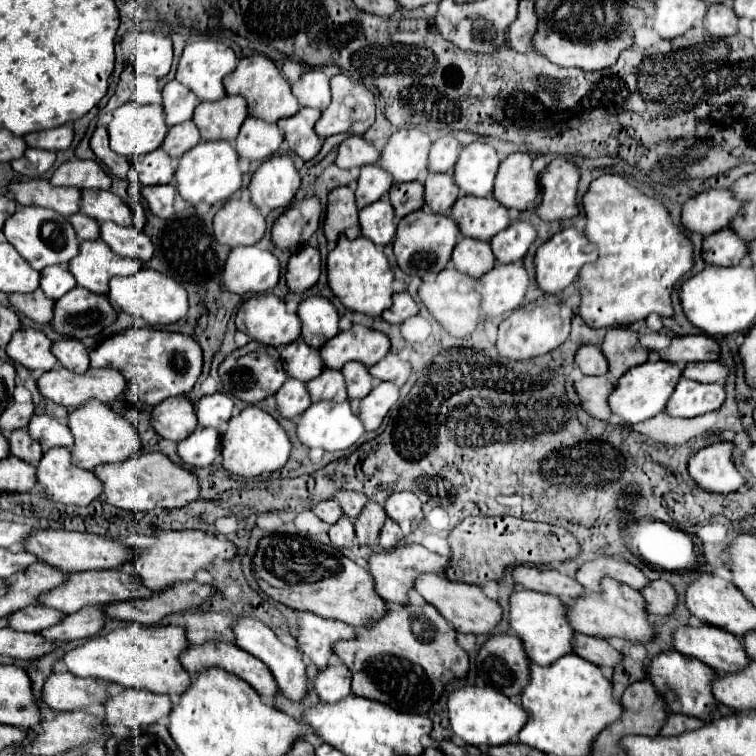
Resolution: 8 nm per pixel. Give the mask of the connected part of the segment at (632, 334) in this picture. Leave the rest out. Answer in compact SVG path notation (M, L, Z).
M628 327L610 329L602 343L602 351L614 377L622 377L630 367L646 363L650 355L650 351L640 345L640 335Z

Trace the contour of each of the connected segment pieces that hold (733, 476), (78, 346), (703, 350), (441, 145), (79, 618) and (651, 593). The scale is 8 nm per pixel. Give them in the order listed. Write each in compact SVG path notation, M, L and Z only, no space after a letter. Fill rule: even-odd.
M720 441L710 447L700 449L690 461L690 477L712 493L734 493L746 485L746 479L740 475L732 459L734 443Z
M62 339L52 345L54 355L58 357L60 365L74 371L74 373L84 373L90 367L88 359L88 349L84 347L82 341L76 339Z
M686 335L686 337L676 337L668 349L660 351L660 357L670 363L718 361L720 345L710 335Z
M442 137L432 143L430 149L430 171L450 173L456 165L456 157L460 155L460 143L454 137Z
M88 607L80 609L68 617L64 617L60 623L40 631L48 641L74 641L74 639L86 639L96 635L104 625L104 611L100 607Z
M650 581L640 593L646 601L648 615L668 615L676 605L676 593L668 581Z

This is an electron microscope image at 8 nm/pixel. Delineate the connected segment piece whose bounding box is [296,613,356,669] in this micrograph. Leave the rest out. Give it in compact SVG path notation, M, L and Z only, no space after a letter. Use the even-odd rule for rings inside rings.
M298 613L298 649L320 669L330 663L330 645L338 639L352 639L354 627L336 621L316 617L314 613Z

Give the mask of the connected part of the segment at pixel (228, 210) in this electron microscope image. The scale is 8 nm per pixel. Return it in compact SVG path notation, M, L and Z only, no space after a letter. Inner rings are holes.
M230 199L214 217L214 235L222 245L236 247L236 245L256 245L266 233L266 217L260 213L260 209L242 199Z

